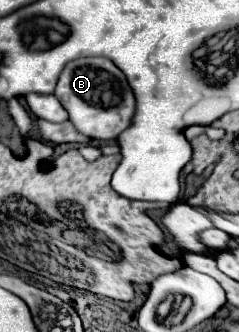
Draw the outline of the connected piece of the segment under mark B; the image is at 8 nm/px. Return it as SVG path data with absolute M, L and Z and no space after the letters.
M76 58L68 62L60 74L54 96L70 114L70 122L78 132L96 140L114 140L134 116L134 94L126 76L108 58Z

